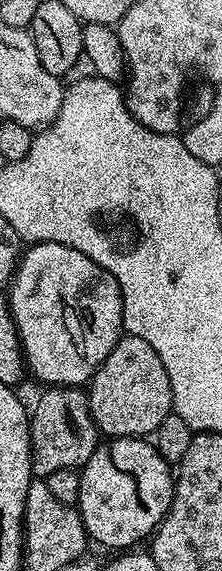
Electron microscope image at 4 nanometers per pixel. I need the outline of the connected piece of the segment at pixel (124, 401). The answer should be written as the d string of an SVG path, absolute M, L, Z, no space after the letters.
M126 334L108 352L88 383L88 397L92 420L99 435L111 438L146 438L153 435L157 426L172 413L174 397L160 364L160 356L152 349L152 344L140 340L140 336Z

